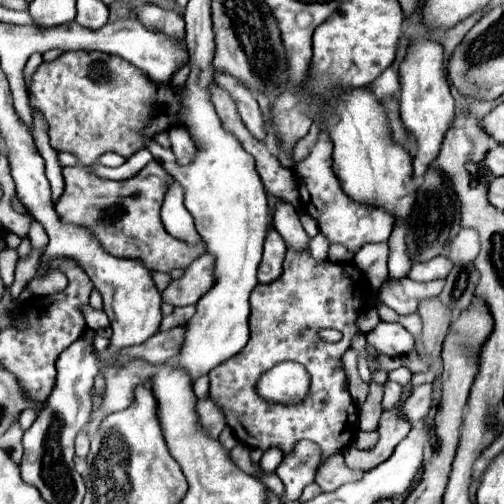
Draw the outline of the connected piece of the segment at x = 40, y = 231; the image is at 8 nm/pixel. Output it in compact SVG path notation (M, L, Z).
M32 218L28 236L30 236L30 240L32 240L32 248L38 248L38 250L44 250L44 248L46 248L46 244L48 244L48 236L46 236L44 228L40 228L40 224L36 224L34 218Z

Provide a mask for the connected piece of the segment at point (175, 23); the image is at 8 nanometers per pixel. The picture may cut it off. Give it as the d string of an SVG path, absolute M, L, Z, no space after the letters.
M138 4L134 6L136 18L146 26L152 28L152 32L162 32L170 38L184 40L184 18L176 12L152 6L152 4Z

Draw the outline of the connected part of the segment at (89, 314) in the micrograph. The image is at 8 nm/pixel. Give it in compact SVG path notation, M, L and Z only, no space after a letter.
M90 305L84 306L81 309L88 328L96 331L101 328L109 327L110 321L103 310L96 310Z

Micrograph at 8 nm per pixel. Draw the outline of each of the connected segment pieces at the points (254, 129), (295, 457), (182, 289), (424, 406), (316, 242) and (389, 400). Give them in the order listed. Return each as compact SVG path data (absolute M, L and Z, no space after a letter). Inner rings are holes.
M216 72L216 84L220 88L224 88L232 100L236 102L236 110L244 122L244 126L258 138L258 140L264 140L266 138L266 126L264 126L264 118L262 118L262 112L258 108L258 102L256 98L252 96L250 88L244 86L240 80L236 80L234 76L226 74L226 72Z
M300 442L296 444L294 452L284 456L282 464L278 466L276 474L280 476L284 484L284 502L298 500L302 496L302 490L314 482L316 466L320 462L320 450L312 442Z
M208 254L200 256L198 260L194 260L186 268L186 274L182 278L174 280L162 292L164 302L170 302L174 306L196 304L200 300L200 296L204 296L204 292L208 292L208 288L214 284L212 268L214 268L214 260Z
M420 384L412 390L412 396L402 406L402 414L410 422L422 422L428 416L428 410L432 406L432 384Z
M322 234L314 236L314 240L310 240L310 254L316 260L326 260L328 258L328 240Z
M386 382L386 384L384 384L384 400L382 400L384 410L394 408L394 406L398 404L400 396L402 396L402 386L396 384L396 382Z

